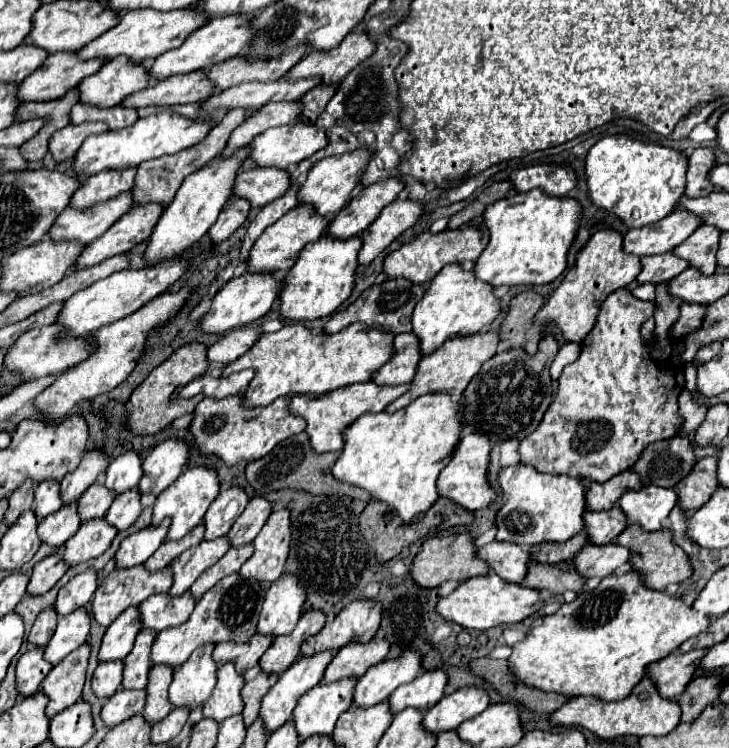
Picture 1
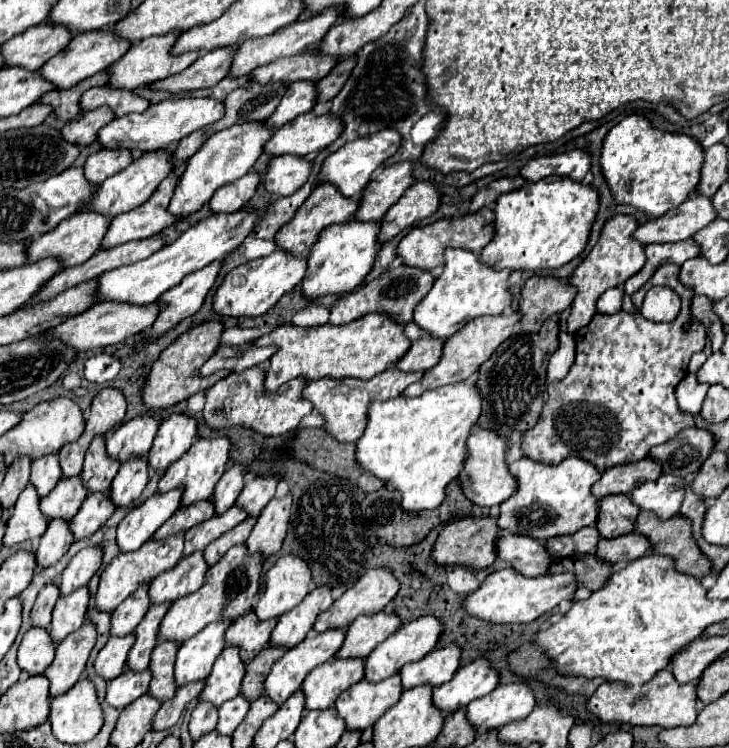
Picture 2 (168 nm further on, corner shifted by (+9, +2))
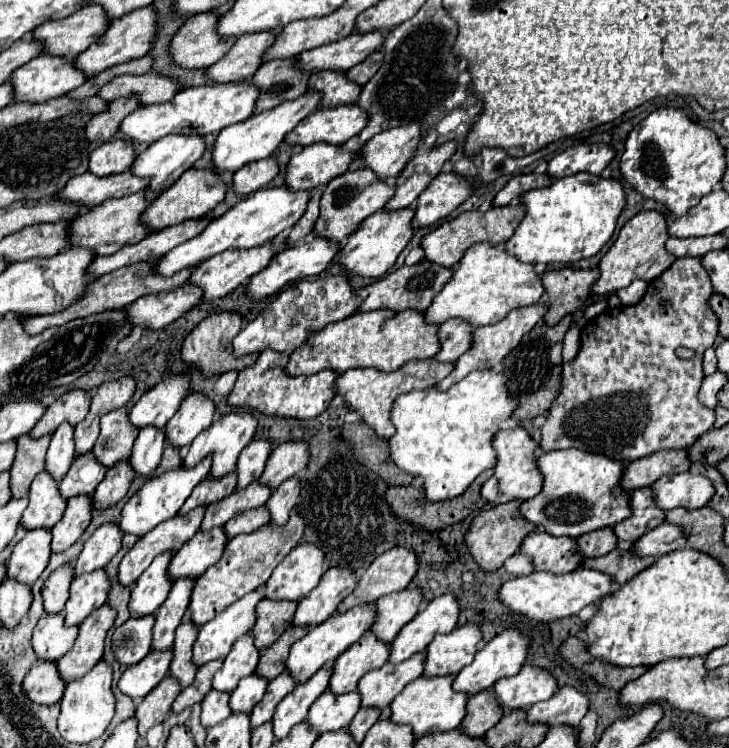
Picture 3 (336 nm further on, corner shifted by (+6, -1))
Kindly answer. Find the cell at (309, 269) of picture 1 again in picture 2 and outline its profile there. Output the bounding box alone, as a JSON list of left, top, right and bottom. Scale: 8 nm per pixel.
[302,217,380,299]

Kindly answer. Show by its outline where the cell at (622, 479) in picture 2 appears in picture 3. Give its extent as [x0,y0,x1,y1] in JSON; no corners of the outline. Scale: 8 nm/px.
[619,450,689,492]

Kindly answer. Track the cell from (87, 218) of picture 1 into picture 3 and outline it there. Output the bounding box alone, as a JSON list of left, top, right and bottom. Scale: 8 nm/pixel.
[131,134,203,192]

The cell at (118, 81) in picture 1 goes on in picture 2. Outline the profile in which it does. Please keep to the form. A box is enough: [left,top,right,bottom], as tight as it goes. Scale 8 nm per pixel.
[110,35,198,89]

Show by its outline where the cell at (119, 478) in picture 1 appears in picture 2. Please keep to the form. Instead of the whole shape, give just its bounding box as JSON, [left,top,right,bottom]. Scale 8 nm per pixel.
[108,415,162,461]

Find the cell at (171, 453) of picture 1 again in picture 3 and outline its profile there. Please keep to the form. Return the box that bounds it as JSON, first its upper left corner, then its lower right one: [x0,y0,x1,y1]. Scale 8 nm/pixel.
[165,394,213,450]

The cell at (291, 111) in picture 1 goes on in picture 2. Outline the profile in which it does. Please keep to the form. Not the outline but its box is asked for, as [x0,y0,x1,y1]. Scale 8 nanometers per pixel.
[268,81,316,129]

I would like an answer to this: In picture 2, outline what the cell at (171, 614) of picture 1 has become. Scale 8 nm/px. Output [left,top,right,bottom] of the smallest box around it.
[150,553,208,603]

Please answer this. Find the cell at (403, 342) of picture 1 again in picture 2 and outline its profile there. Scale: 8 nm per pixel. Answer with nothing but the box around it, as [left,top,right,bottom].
[396,323,444,371]

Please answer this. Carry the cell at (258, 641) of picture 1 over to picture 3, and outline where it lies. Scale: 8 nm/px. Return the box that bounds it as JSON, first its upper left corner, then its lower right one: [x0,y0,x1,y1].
[251,598,297,650]

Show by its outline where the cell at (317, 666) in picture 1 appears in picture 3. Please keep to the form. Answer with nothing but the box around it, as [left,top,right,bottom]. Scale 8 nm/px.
[285,604,373,684]

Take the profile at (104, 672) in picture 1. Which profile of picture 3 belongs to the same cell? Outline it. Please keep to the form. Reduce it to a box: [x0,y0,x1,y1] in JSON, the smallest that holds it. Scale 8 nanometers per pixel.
[111,616,153,666]

